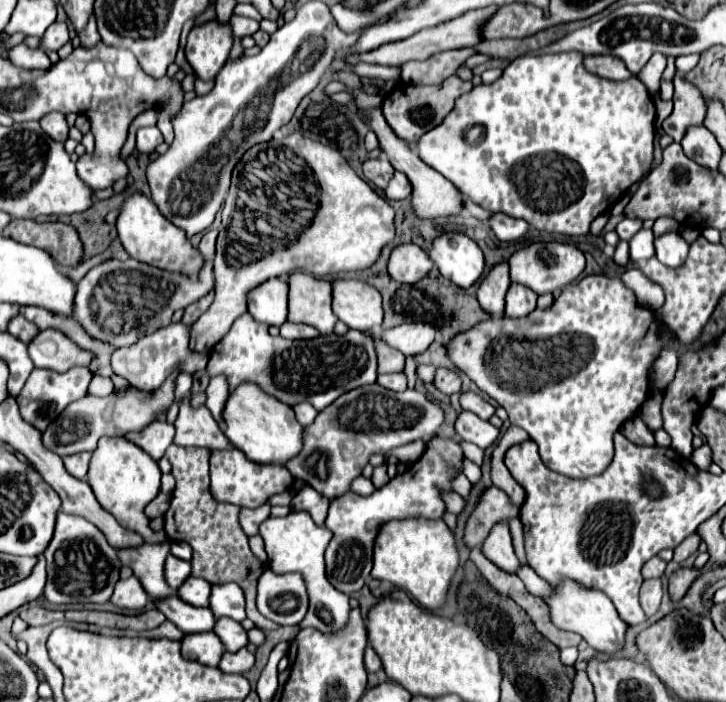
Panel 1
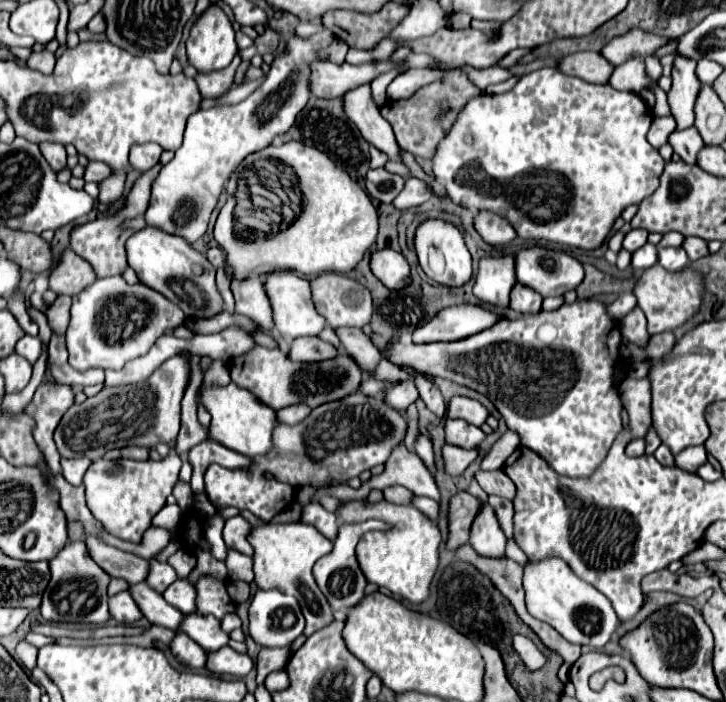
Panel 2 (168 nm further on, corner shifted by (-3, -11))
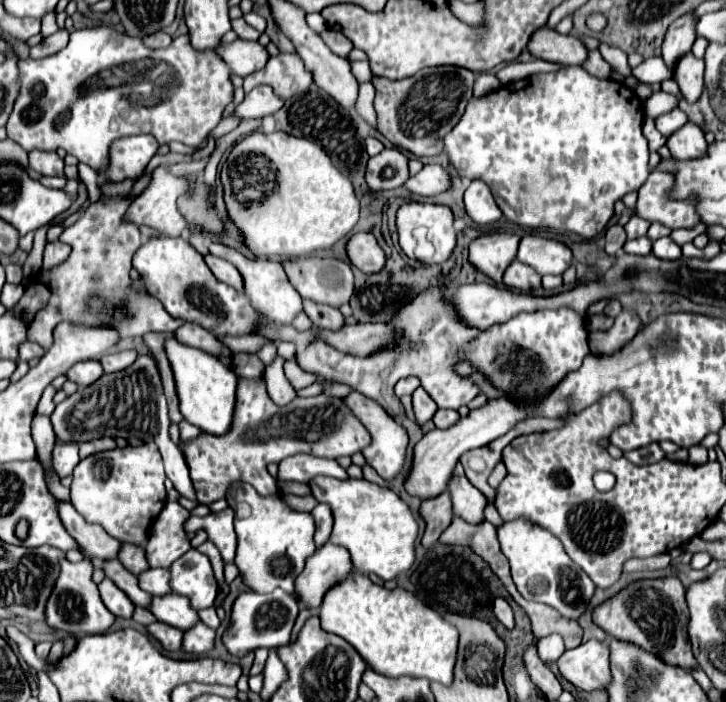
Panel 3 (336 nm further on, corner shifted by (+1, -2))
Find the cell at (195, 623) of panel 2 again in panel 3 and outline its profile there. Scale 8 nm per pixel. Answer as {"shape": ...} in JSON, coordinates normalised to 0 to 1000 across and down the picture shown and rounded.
{"shape":[[[244,845],[213,850],[213,865],[208,865],[208,873],[216,879],[216,885],[247,893],[249,899],[260,899],[277,885],[274,873],[263,865],[263,856]]]}

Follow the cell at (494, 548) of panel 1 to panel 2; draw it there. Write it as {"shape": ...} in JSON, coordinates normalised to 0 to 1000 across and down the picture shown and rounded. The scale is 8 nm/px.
{"shape":[[[665,718],[660,735],[654,738],[654,746],[649,749],[646,775],[663,792],[693,795],[696,792],[696,772],[698,772],[698,766],[682,738],[679,724],[674,718]]]}

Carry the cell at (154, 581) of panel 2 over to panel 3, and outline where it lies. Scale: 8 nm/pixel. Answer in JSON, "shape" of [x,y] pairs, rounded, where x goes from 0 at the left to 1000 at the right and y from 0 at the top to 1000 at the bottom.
{"shape":[[[172,774],[169,785],[164,788],[164,799],[183,816],[183,819],[194,819],[197,813],[208,811],[202,793],[200,793],[200,782],[194,776],[183,776],[183,774]]]}

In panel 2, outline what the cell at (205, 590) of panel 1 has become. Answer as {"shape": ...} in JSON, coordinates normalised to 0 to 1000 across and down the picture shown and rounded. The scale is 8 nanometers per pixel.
{"shape":[[[241,826],[241,832],[233,832],[230,840],[225,843],[225,852],[241,866],[247,866],[247,872],[252,875],[263,875],[271,869],[269,866],[269,838],[260,826]]]}

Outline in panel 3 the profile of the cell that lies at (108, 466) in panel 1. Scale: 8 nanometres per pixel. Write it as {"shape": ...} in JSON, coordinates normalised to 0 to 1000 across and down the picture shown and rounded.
{"shape":[[[213,631],[131,645],[112,654],[101,671],[98,717],[123,745],[139,748],[167,774],[194,776],[227,719],[227,682],[227,660]]]}

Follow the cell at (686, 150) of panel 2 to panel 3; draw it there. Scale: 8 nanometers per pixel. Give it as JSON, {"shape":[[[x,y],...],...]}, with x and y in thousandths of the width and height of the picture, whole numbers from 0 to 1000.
{"shape":[[[927,155],[916,164],[910,164],[908,170],[902,170],[902,181],[905,187],[910,187],[916,195],[924,195],[930,187],[935,187],[944,175],[946,175],[946,164],[938,155]]]}

